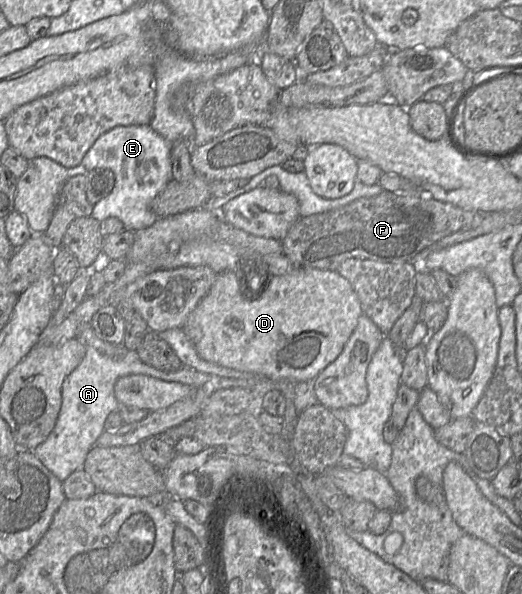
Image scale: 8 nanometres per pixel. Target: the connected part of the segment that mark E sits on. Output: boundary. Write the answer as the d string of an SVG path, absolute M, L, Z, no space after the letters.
M149 125L116 126L102 134L87 151L81 164L88 171L110 169L115 175L111 193L93 206L92 217L102 222L108 217L122 221L125 230L150 227L159 218L151 209L151 201L172 180L172 143Z

